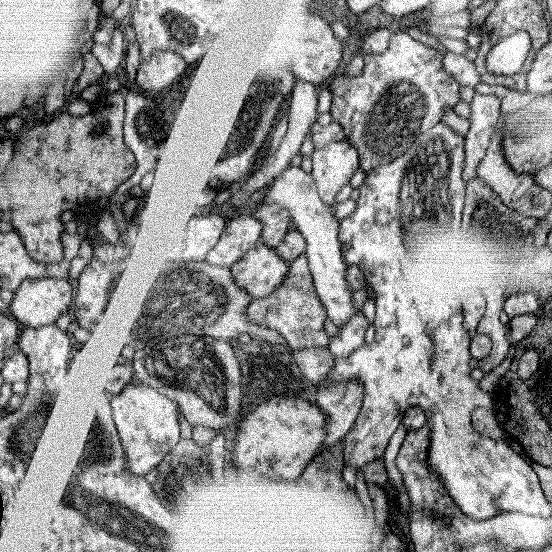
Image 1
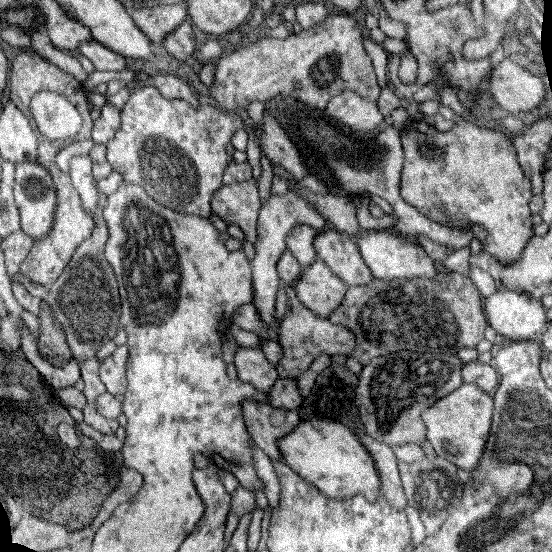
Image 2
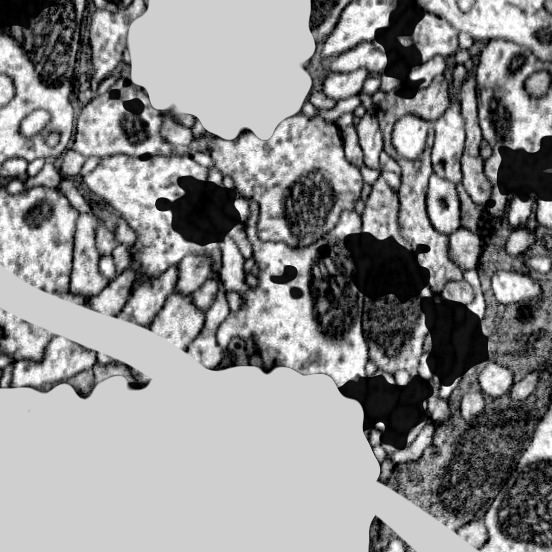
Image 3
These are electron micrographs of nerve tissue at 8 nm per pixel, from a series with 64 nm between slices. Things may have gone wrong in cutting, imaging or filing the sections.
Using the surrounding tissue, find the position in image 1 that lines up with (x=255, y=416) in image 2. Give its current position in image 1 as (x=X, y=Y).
(x=358, y=385)

